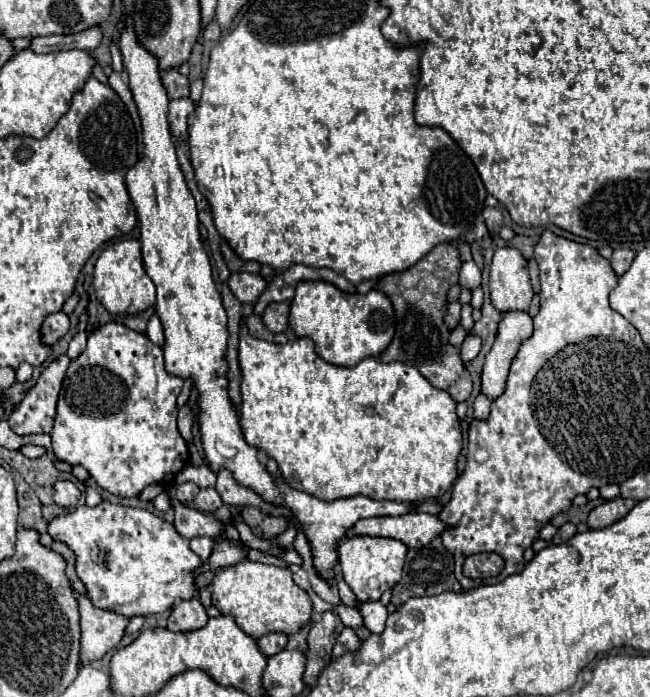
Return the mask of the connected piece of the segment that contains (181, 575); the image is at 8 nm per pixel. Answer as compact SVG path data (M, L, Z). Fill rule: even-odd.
M101 501L97 507L77 507L65 515L55 517L49 523L53 539L67 543L77 555L77 573L89 591L89 599L99 609L109 609L125 617L163 613L171 609L175 601L191 599L197 593L195 573L201 567L199 555L189 547L189 539L177 535L175 527L147 509L123 507L109 501Z

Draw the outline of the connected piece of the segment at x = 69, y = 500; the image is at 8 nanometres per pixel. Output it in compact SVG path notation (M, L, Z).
M57 481L53 487L53 501L65 509L75 507L79 501L79 495L81 495L79 489L71 481Z

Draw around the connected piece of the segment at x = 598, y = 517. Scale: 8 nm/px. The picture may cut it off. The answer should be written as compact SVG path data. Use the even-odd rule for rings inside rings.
M615 497L611 501L605 501L601 505L597 505L589 517L587 517L587 525L591 529L603 529L609 527L613 523L617 523L619 519L623 519L629 513L629 505L623 497Z

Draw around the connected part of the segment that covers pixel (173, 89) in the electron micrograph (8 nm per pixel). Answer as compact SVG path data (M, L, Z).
M177 69L163 71L161 73L161 83L163 83L169 99L181 99L181 97L189 95L189 81Z

